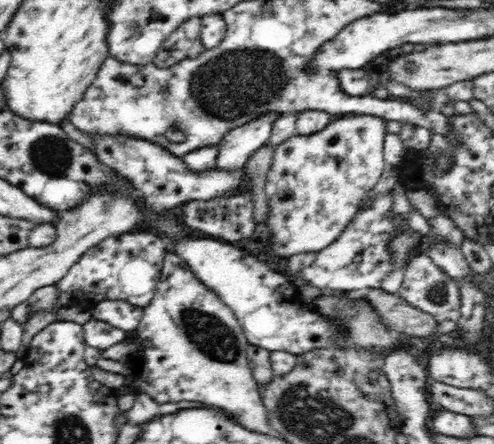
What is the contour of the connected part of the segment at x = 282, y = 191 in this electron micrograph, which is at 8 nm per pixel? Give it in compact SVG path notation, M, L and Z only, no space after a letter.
M339 116L322 130L309 135L292 135L274 147L273 163L265 184L270 214L265 223L271 232L273 253L284 258L304 253L319 253L332 244L359 212L362 200L372 190L386 166L383 140L388 134L386 120L378 116Z

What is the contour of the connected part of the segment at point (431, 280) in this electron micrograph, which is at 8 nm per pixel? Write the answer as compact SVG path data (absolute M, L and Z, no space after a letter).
M422 253L416 255L407 264L403 282L398 292L408 304L435 316L439 322L438 332L446 334L456 330L461 315L461 292L455 280L452 280L434 261Z

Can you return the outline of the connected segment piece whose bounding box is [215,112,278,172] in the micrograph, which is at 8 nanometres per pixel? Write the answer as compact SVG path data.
M266 112L260 118L227 132L217 144L215 168L224 172L234 172L243 168L254 152L266 145L273 122L277 118L275 112Z

